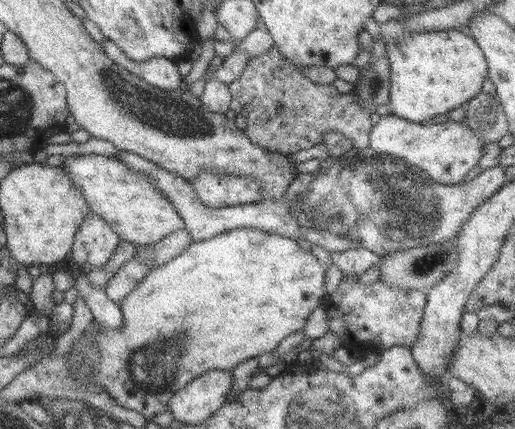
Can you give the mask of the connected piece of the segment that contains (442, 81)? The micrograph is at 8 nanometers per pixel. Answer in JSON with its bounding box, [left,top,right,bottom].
[379,18,489,124]

